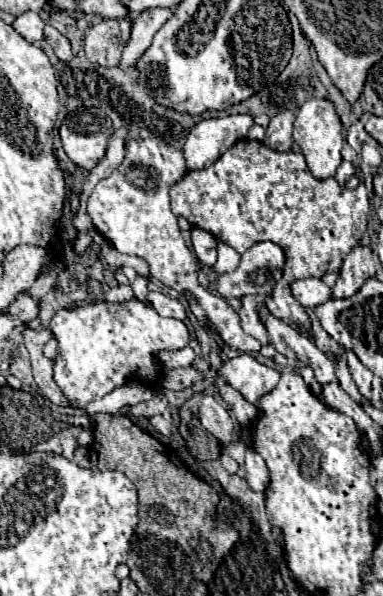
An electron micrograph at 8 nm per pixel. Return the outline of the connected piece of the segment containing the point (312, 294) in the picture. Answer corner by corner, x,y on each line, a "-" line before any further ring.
308,277
308,279
298,279
292,285
292,293
294,297
304,305
304,307
318,307
322,303
326,303
328,299
332,299
332,289
316,277

